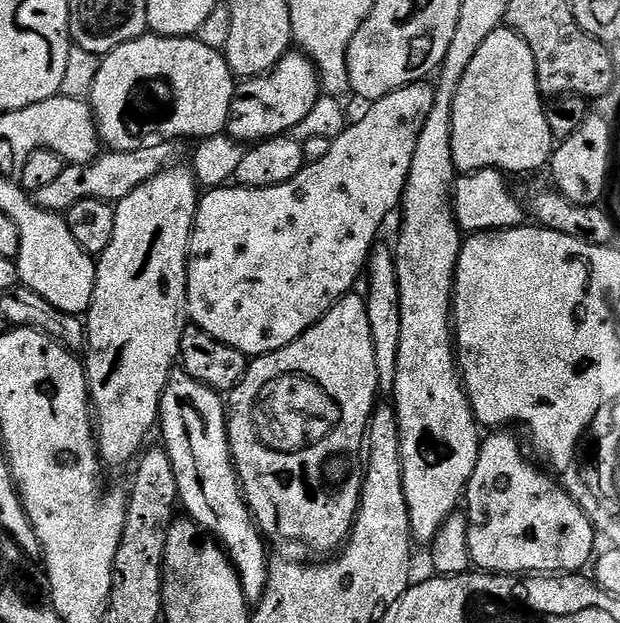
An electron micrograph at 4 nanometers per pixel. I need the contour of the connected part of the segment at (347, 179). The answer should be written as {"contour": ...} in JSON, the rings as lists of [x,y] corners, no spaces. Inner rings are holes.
{"contour":[[[428,82],[408,84],[405,88],[386,94],[381,100],[371,101],[367,105],[368,113],[361,120],[353,119],[344,133],[330,146],[330,154],[322,158],[322,162],[305,163],[304,168],[290,182],[282,182],[269,188],[245,188],[243,186],[225,186],[205,191],[199,197],[196,206],[196,221],[192,227],[192,244],[188,247],[188,315],[191,323],[197,328],[206,330],[218,342],[226,342],[226,346],[234,346],[243,356],[255,358],[265,356],[274,350],[282,350],[290,346],[306,330],[310,330],[334,305],[357,287],[356,279],[366,272],[368,257],[372,255],[377,243],[376,235],[384,224],[384,219],[392,211],[401,207],[404,198],[404,187],[408,184],[408,175],[414,162],[414,149],[418,147],[418,134],[422,134],[422,126],[426,126],[426,116],[430,114],[430,106],[434,106],[435,87]]]}

